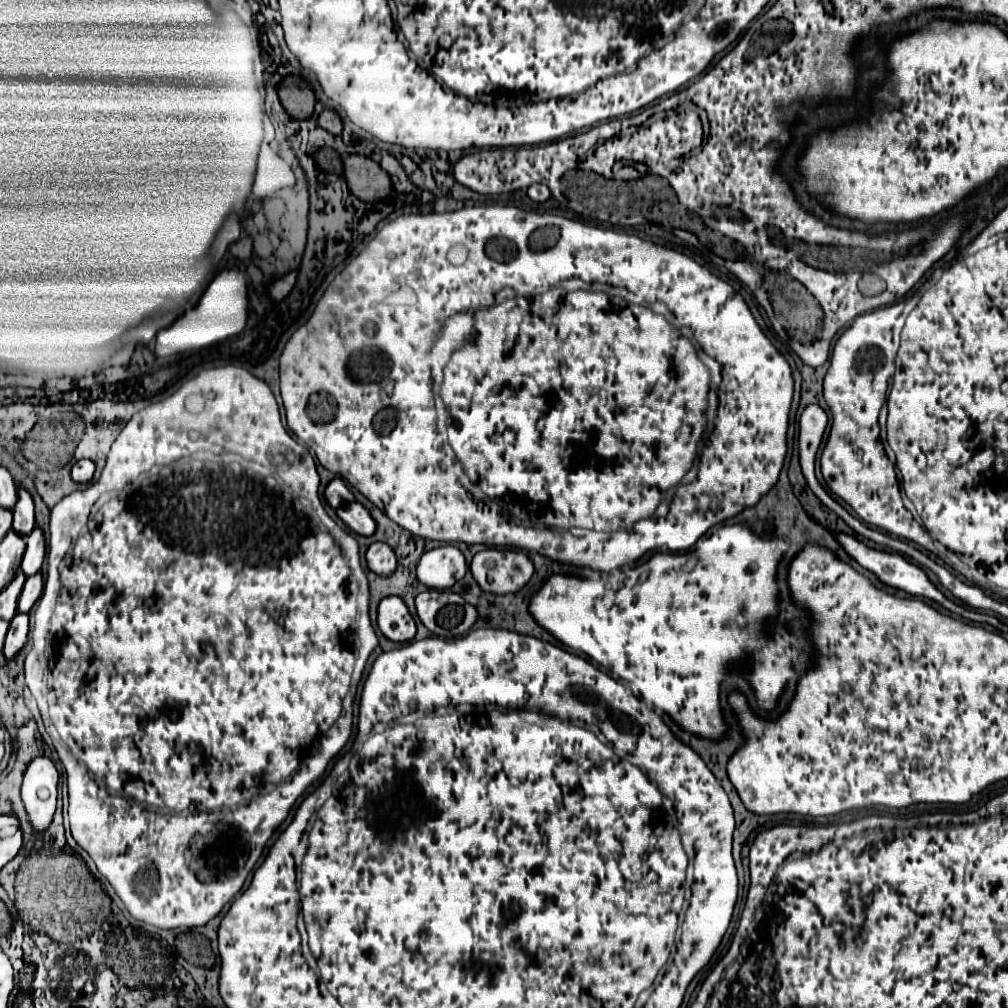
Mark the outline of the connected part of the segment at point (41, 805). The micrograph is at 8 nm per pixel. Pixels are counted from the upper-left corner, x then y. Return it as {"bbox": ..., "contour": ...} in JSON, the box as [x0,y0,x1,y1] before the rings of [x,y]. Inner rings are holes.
{"bbox":[21,757,59,833],"contour":[[[37,757],[29,763],[23,777],[21,799],[33,833],[47,831],[53,821],[57,803],[57,781],[59,773],[51,759]]]}

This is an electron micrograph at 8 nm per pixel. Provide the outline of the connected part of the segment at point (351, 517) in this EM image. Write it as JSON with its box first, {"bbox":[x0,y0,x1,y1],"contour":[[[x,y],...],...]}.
{"bbox":[337,501,377,537],"contour":[[[357,501],[339,507],[339,509],[337,509],[337,515],[339,515],[339,519],[341,519],[349,529],[353,529],[353,531],[359,533],[359,535],[369,537],[369,535],[373,535],[375,529],[377,529],[377,525],[375,525],[373,517],[369,515],[369,511],[367,511],[361,503],[357,503]]]}

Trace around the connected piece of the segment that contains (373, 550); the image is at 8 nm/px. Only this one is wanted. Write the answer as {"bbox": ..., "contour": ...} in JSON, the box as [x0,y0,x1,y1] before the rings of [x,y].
{"bbox":[367,543,397,575],"contour":[[[371,543],[371,547],[367,549],[367,565],[373,573],[377,575],[391,575],[397,567],[397,559],[393,549],[387,543]]]}

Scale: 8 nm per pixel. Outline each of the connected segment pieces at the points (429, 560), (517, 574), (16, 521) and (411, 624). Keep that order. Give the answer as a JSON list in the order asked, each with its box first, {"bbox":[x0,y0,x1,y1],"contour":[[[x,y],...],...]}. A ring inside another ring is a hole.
[{"bbox":[417,545,467,589],"contour":[[[455,545],[427,551],[417,565],[419,581],[431,589],[451,589],[465,573],[467,561]]]},{"bbox":[471,549,533,593],"contour":[[[485,549],[471,561],[471,573],[483,591],[513,593],[533,575],[533,563],[519,549]]]},{"bbox":[13,487,35,537],"contour":[[[19,487],[19,501],[13,509],[13,531],[21,537],[29,535],[35,529],[35,513],[33,513],[33,499],[31,495]]]},{"bbox":[377,597,415,643],"contour":[[[385,597],[379,603],[379,611],[377,611],[377,623],[379,629],[383,631],[383,635],[391,641],[397,643],[405,643],[411,641],[415,637],[415,621],[409,613],[409,609],[405,607],[403,599],[399,597]]]}]

